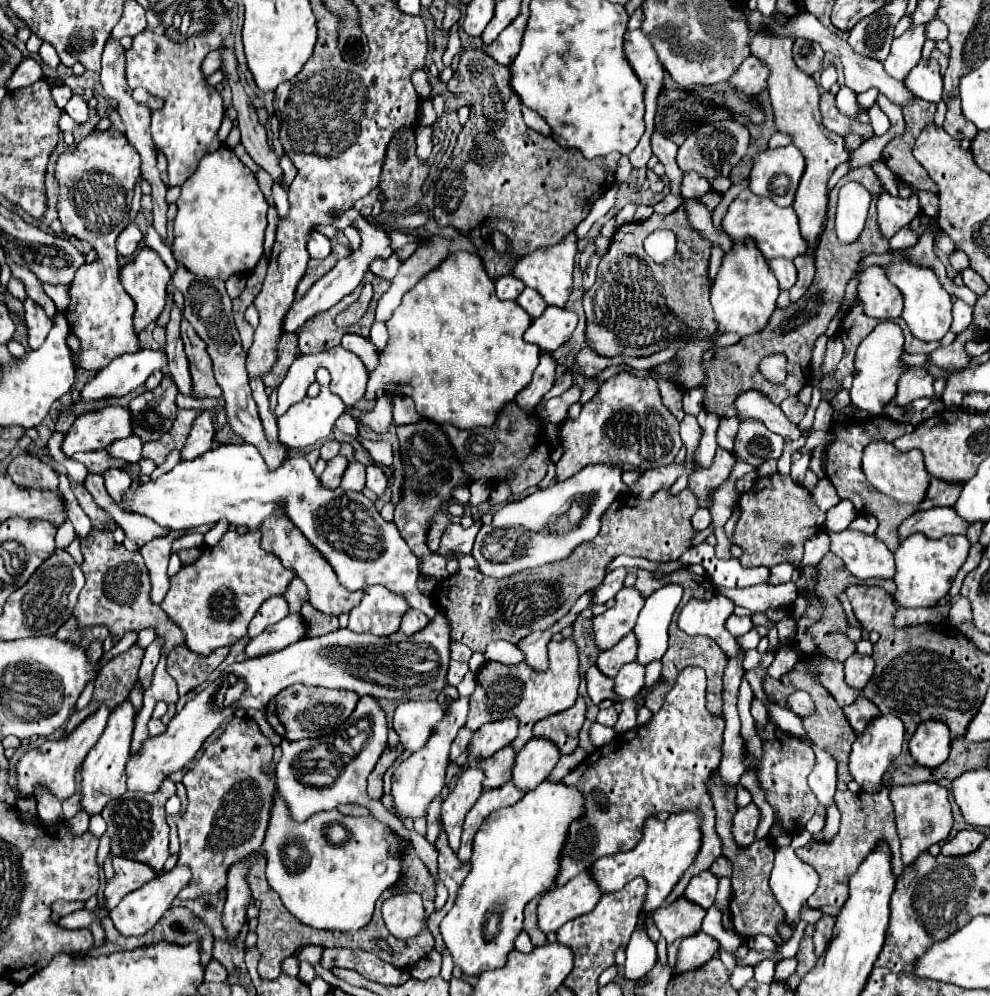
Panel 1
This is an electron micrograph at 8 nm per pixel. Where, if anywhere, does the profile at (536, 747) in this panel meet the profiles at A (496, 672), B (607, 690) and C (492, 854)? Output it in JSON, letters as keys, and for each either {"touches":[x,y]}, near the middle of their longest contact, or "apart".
{"A":{"touches":[525,744]},"B":"apart","C":{"touches":[536,786]}}

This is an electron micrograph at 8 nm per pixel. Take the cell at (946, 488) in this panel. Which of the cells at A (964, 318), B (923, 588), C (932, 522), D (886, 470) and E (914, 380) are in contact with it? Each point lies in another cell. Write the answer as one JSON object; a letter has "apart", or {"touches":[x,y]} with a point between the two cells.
{"A":"apart","B":"apart","C":{"touches":[935,506]},"D":{"touches":[925,493]},"E":"apart"}

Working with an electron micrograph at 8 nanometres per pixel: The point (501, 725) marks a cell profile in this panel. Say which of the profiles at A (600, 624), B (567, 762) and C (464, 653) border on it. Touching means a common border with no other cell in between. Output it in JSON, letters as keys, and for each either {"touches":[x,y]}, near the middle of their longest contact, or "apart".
{"A":"apart","B":"apart","C":"apart"}

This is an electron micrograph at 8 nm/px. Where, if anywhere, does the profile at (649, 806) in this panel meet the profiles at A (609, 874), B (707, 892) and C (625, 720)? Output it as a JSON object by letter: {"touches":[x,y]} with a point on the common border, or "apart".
{"A":{"touches":[699,849]},"B":{"touches":[692,878]},"C":{"touches":[626,730]}}

